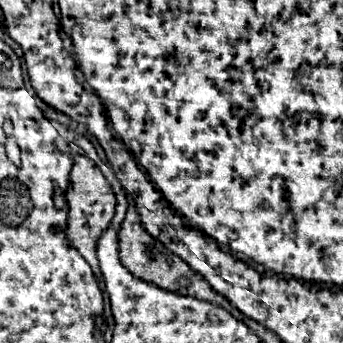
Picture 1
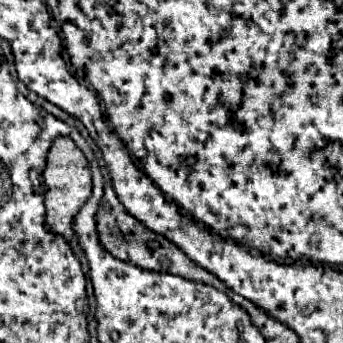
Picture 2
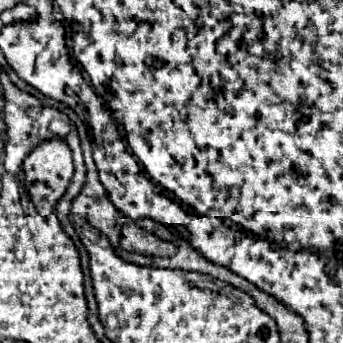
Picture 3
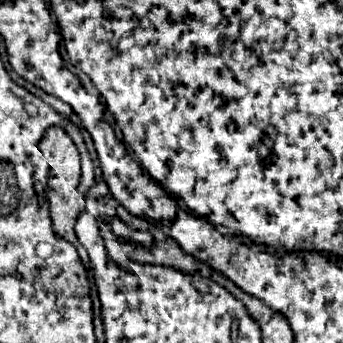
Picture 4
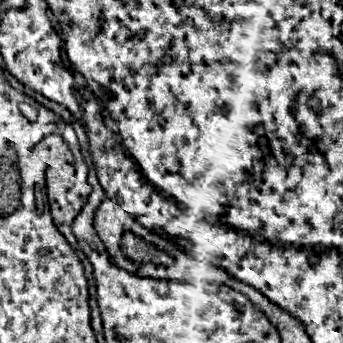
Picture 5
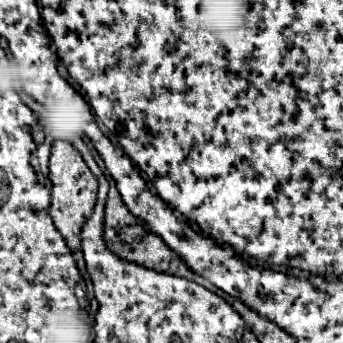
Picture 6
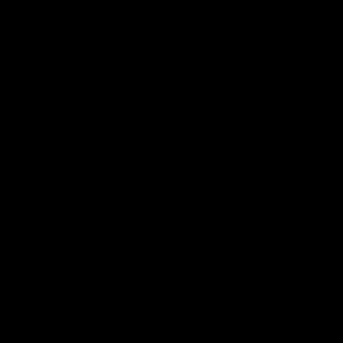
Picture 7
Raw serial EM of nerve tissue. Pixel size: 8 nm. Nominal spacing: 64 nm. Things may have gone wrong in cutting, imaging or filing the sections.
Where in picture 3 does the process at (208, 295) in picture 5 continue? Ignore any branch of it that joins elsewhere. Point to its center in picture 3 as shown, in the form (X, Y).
(203, 341)

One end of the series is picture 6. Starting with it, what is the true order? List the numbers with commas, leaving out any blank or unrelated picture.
6, 1, 2, 4, 5, 3

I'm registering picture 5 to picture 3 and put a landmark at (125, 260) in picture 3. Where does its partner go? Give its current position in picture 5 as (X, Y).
(124, 271)

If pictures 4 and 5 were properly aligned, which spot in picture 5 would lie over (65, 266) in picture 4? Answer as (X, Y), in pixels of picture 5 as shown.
(66, 268)

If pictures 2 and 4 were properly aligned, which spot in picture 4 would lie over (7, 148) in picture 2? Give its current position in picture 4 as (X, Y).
(14, 156)

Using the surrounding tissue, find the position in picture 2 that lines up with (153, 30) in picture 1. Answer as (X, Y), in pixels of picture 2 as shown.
(139, 21)

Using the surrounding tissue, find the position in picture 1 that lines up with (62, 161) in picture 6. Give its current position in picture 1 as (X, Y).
(83, 180)

